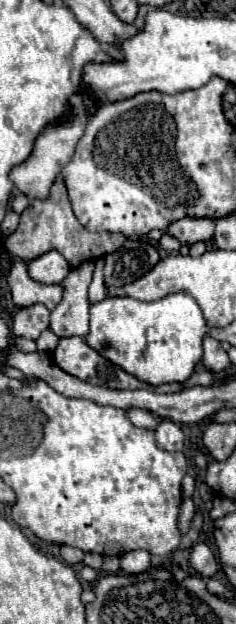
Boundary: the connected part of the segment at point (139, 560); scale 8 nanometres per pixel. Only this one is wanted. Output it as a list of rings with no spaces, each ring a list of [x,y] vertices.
[[[143,549],[129,551],[129,553],[123,553],[119,557],[123,573],[143,573],[143,571],[147,571],[149,569],[149,559],[151,559],[151,553],[143,551]]]

